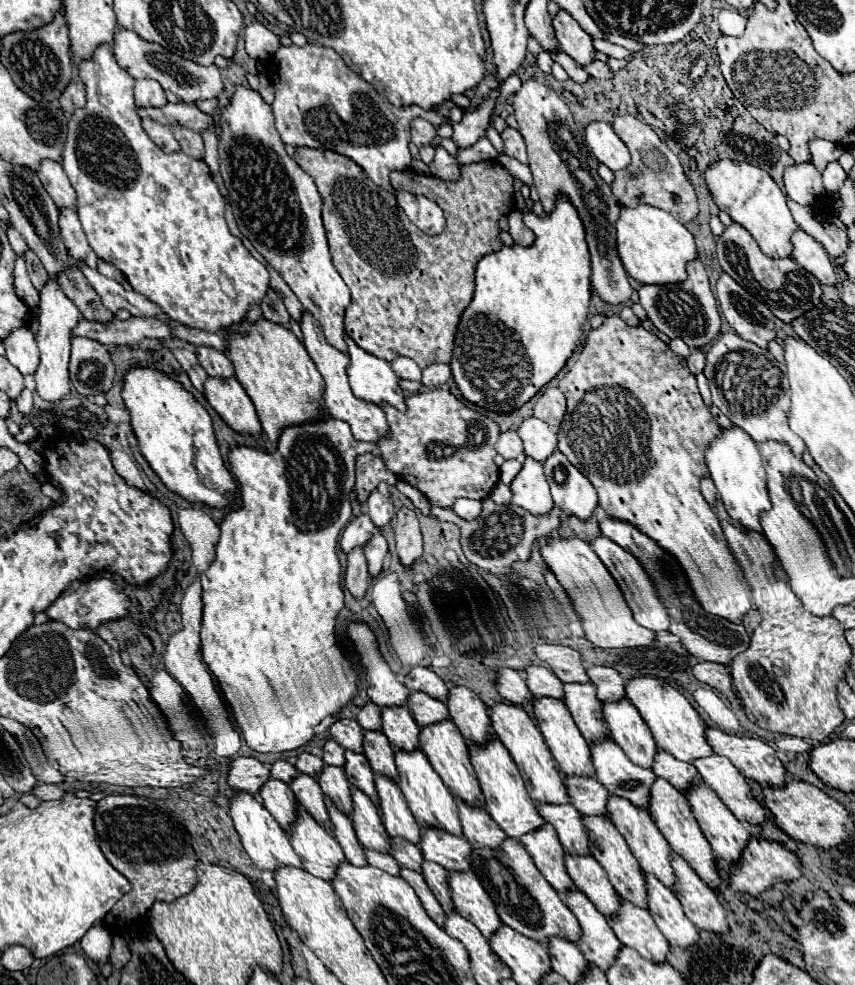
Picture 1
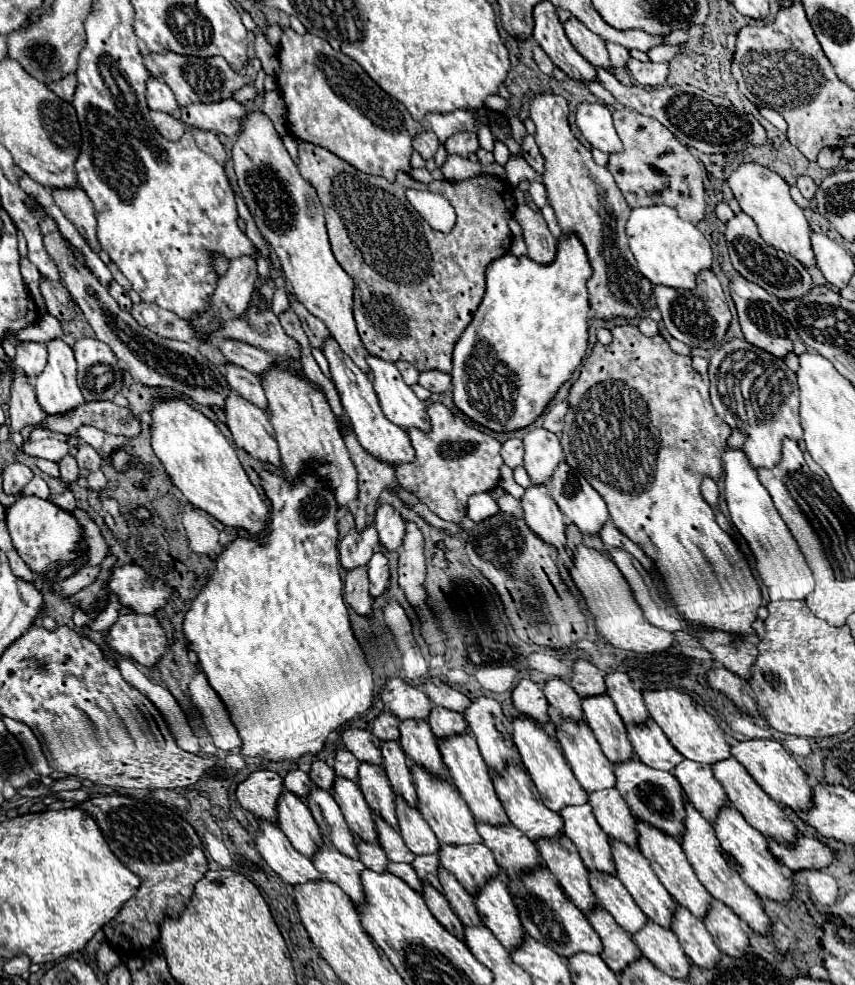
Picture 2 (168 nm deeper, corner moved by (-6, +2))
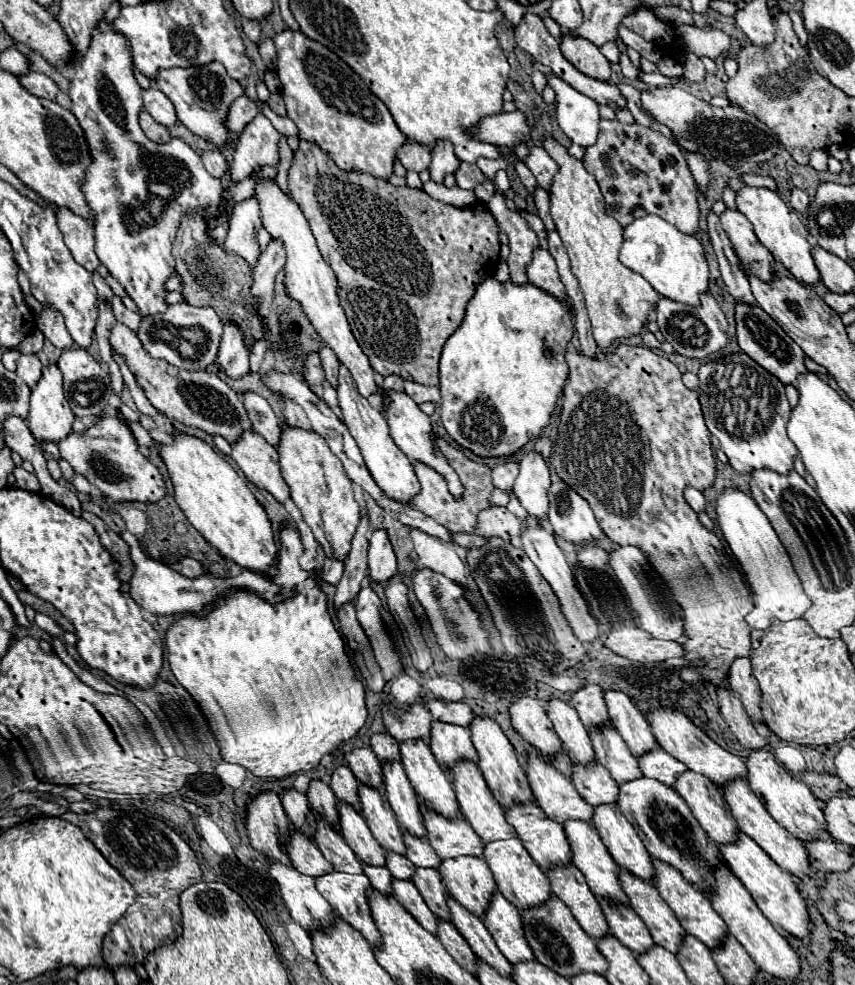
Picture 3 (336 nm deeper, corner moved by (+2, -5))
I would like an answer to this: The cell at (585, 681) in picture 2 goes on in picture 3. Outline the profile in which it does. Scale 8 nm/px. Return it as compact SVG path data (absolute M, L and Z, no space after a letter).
M587 684L587 686L579 688L577 692L573 692L569 702L577 710L585 728L593 730L593 728L609 724L609 714L607 714L607 706L603 700L601 686Z

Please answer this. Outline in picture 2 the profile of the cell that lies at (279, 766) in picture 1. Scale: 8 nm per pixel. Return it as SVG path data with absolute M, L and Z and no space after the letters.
M289 771L287 777L283 779L283 785L287 791L291 791L293 795L297 795L301 799L305 799L305 793L309 793L309 789L313 787L309 775L303 771Z

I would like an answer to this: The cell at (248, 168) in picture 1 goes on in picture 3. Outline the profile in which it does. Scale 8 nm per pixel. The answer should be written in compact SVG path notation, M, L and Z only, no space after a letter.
M259 178L257 180L253 196L259 200L263 228L271 234L273 240L281 240L283 246L285 246L287 264L285 264L283 270L285 270L287 296L293 298L295 302L299 302L299 306L305 310L305 314L307 314L309 322L313 324L313 328L317 330L317 334L337 354L339 362L347 366L347 370L351 372L359 392L365 398L375 394L377 392L377 382L375 382L375 376L373 376L373 368L369 366L367 356L363 354L363 350L359 348L355 336L351 334L349 322L347 322L345 312L339 304L335 272L323 260L323 256L317 248L315 236L311 232L311 226L309 226L307 218L303 216L299 204L287 192L283 192L275 180L269 180L269 178Z

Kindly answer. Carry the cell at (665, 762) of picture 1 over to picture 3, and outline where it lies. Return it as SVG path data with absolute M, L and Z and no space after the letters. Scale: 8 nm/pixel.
M683 772L673 788L687 802L695 820L707 832L707 836L717 844L729 844L735 840L739 828L729 812L723 792L715 782L697 772Z

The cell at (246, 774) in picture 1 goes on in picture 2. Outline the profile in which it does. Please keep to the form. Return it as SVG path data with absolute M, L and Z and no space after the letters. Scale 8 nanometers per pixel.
M255 771L239 787L237 799L255 819L277 823L277 801L283 793L283 779L273 771Z

